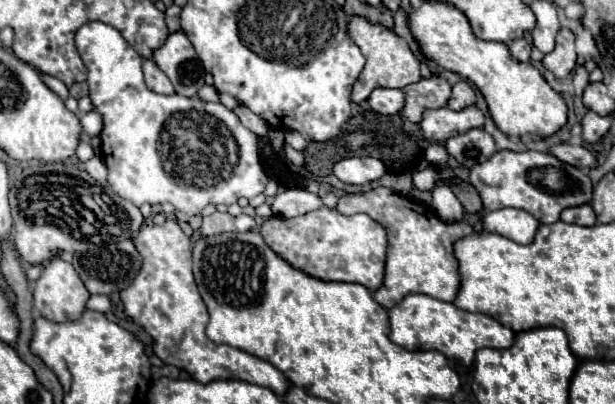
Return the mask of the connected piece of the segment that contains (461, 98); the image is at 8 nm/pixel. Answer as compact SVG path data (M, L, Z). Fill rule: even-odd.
M460 81L452 87L452 95L450 95L450 101L448 101L448 107L452 111L462 111L462 109L466 109L474 103L476 103L476 95L474 95L474 89L468 83Z

